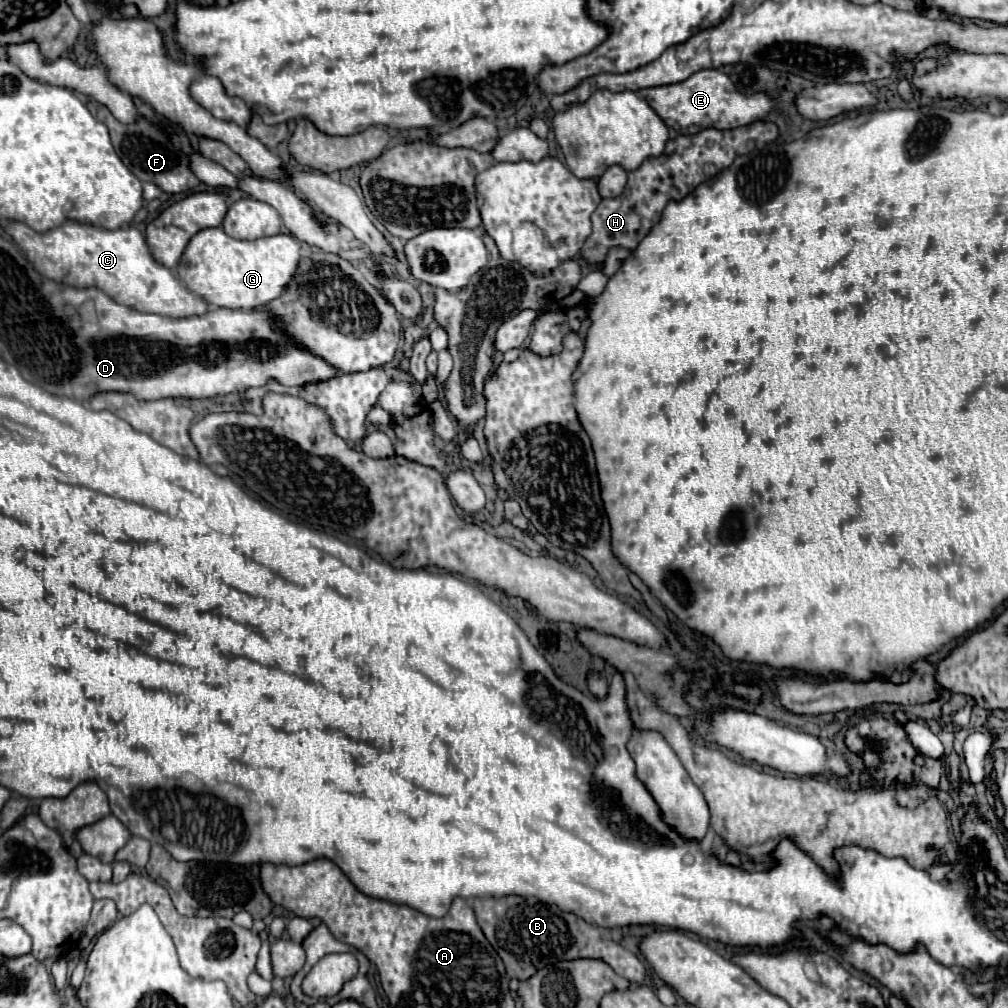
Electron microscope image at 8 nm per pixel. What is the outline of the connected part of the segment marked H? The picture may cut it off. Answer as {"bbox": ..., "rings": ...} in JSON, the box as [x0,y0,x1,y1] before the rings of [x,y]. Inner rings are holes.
{"bbox":[583,121,777,263],"rings":[[[755,121],[745,127],[737,127],[731,131],[705,129],[697,135],[677,135],[667,141],[667,147],[661,157],[647,159],[637,171],[629,173],[629,181],[625,191],[615,199],[603,199],[595,209],[593,233],[583,245],[583,257],[589,263],[603,261],[605,253],[613,245],[621,245],[633,251],[641,239],[651,231],[655,219],[661,219],[663,209],[669,201],[681,201],[691,195],[703,181],[715,177],[721,169],[727,169],[737,155],[749,153],[753,147],[763,147],[777,137],[777,127],[769,121]]]}

